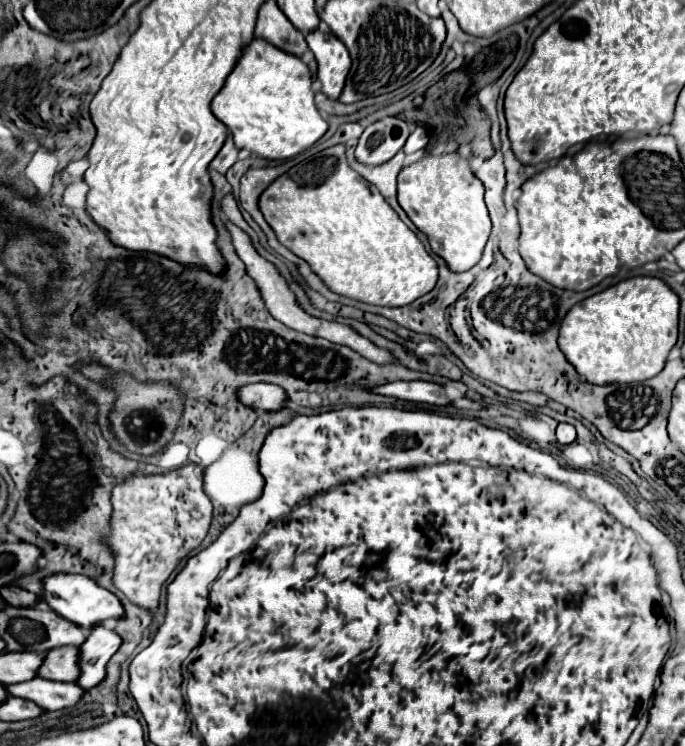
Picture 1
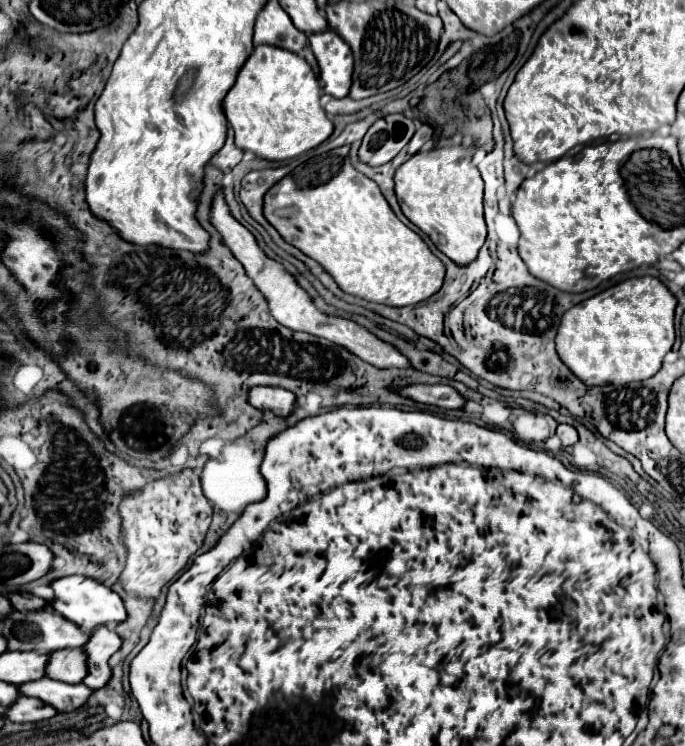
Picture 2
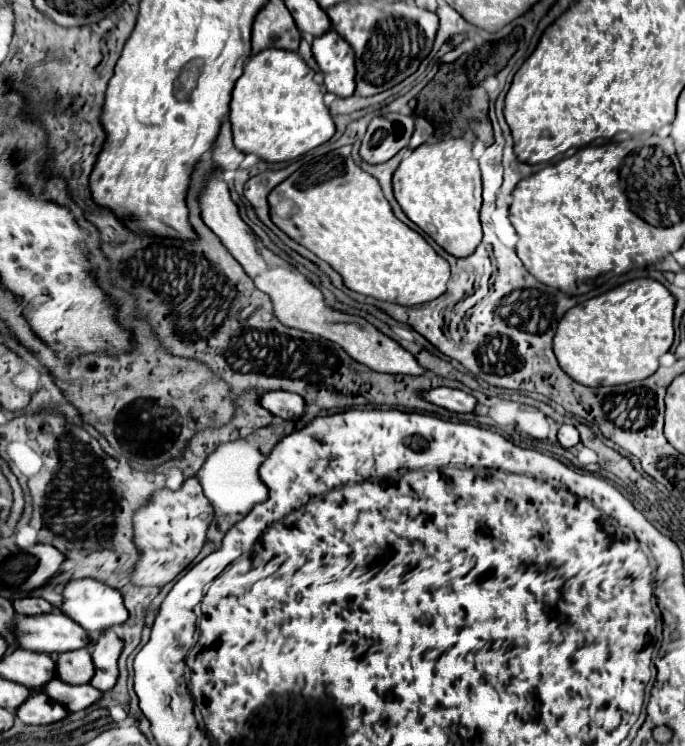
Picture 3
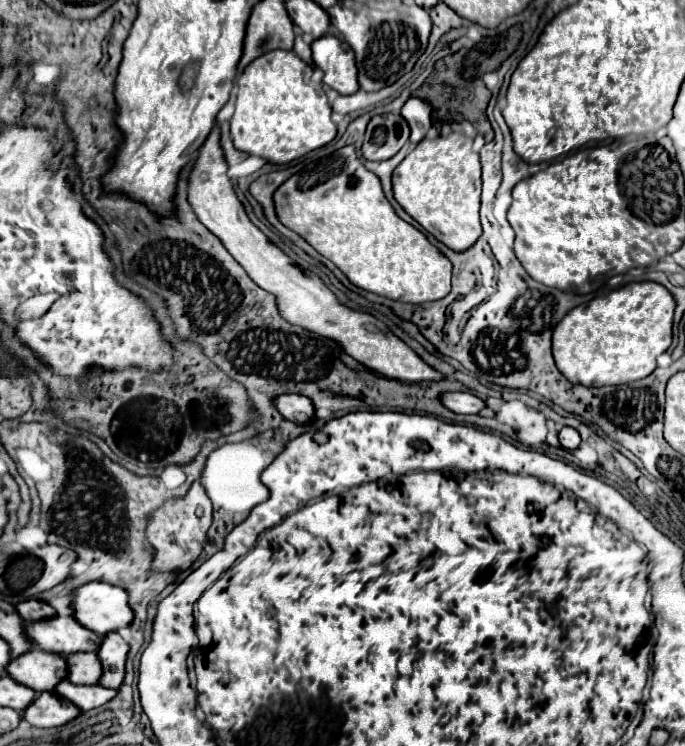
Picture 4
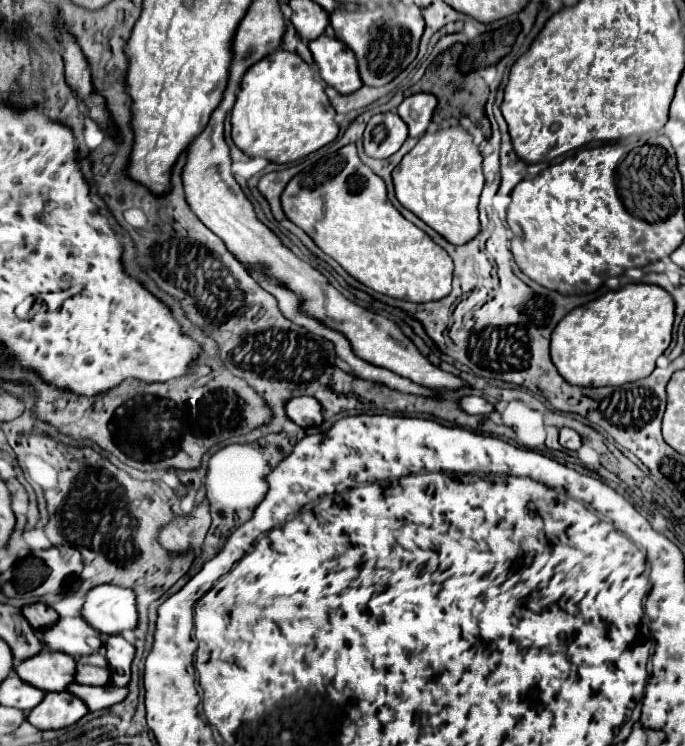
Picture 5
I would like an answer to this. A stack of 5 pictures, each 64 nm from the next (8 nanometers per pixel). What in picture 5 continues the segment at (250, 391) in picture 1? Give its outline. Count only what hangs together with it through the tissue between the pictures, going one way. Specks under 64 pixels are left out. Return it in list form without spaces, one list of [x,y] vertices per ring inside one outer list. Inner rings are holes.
[[[298,396],[292,398],[286,404],[286,412],[290,416],[292,422],[296,422],[302,428],[310,428],[310,426],[320,426],[324,422],[324,414],[322,414],[322,404],[316,398],[310,396]]]

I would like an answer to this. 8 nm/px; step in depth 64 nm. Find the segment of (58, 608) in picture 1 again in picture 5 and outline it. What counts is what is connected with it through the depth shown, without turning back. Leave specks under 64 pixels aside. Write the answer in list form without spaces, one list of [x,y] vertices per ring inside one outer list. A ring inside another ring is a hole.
[[[96,586],[88,592],[82,616],[102,634],[120,634],[138,626],[136,594],[118,586]]]

